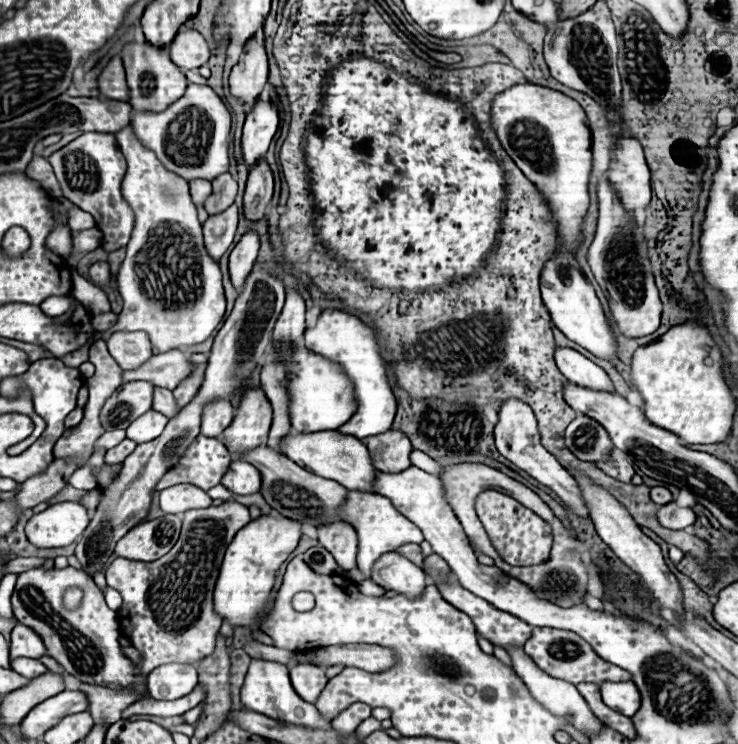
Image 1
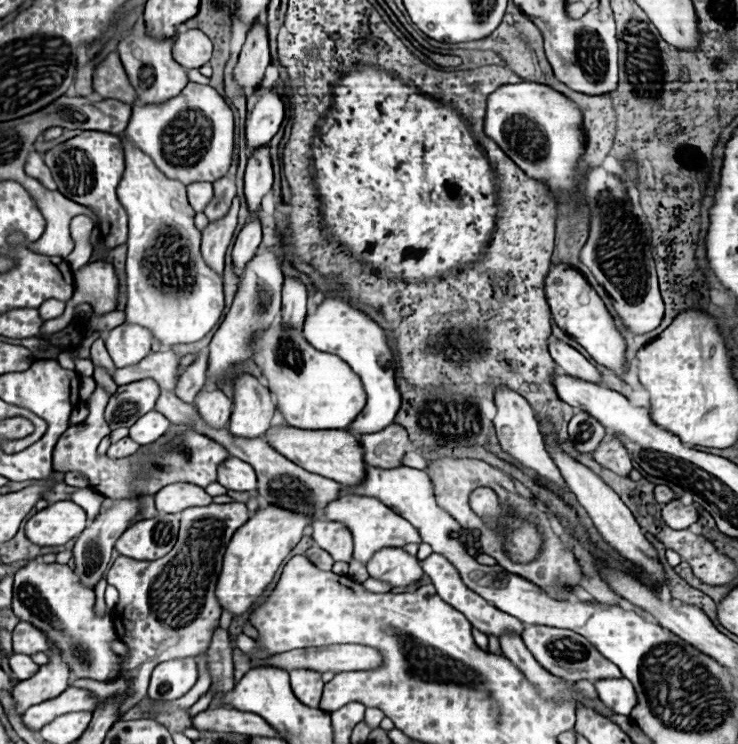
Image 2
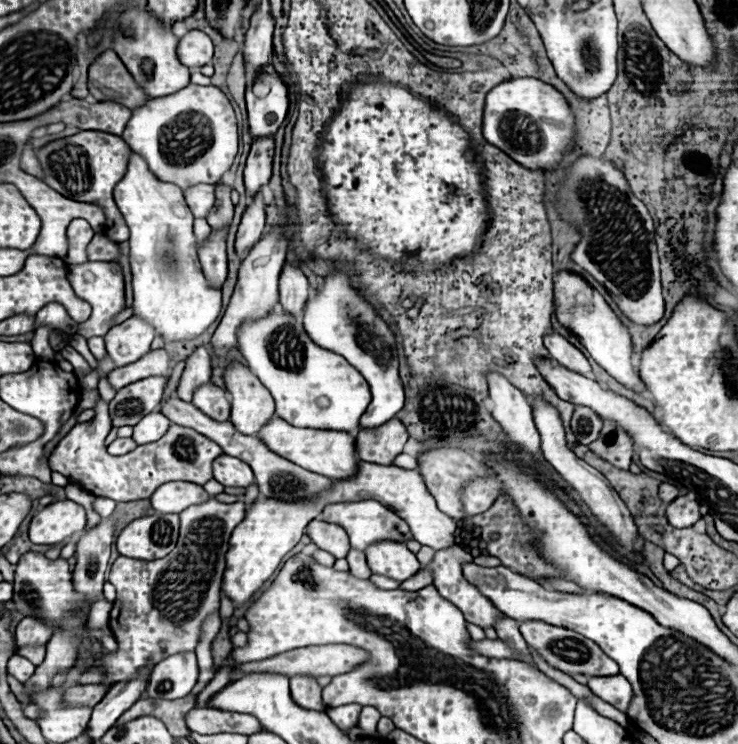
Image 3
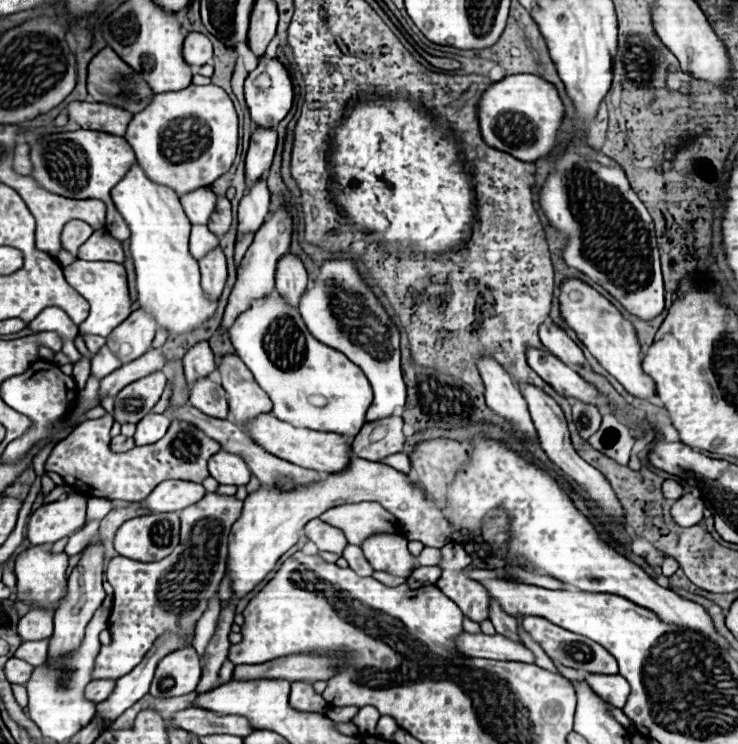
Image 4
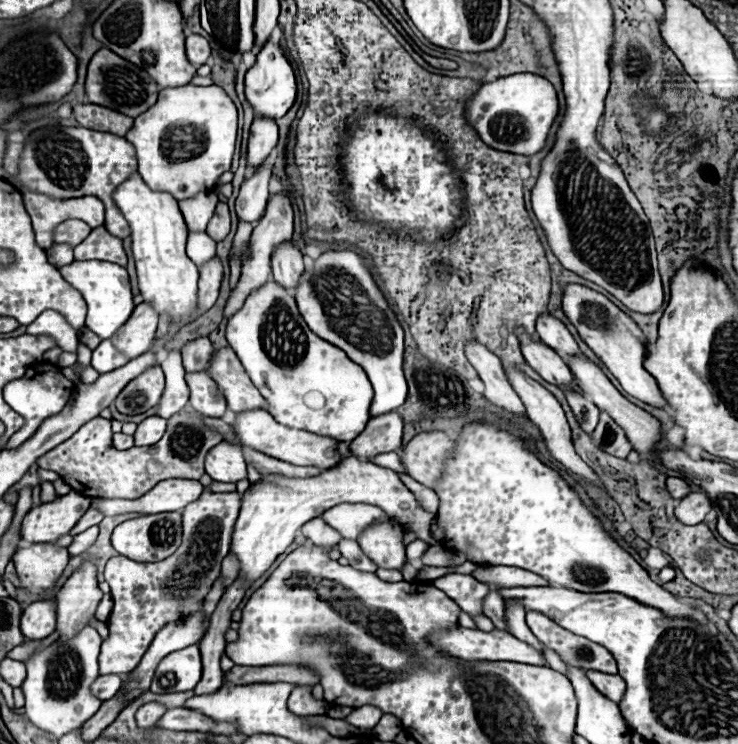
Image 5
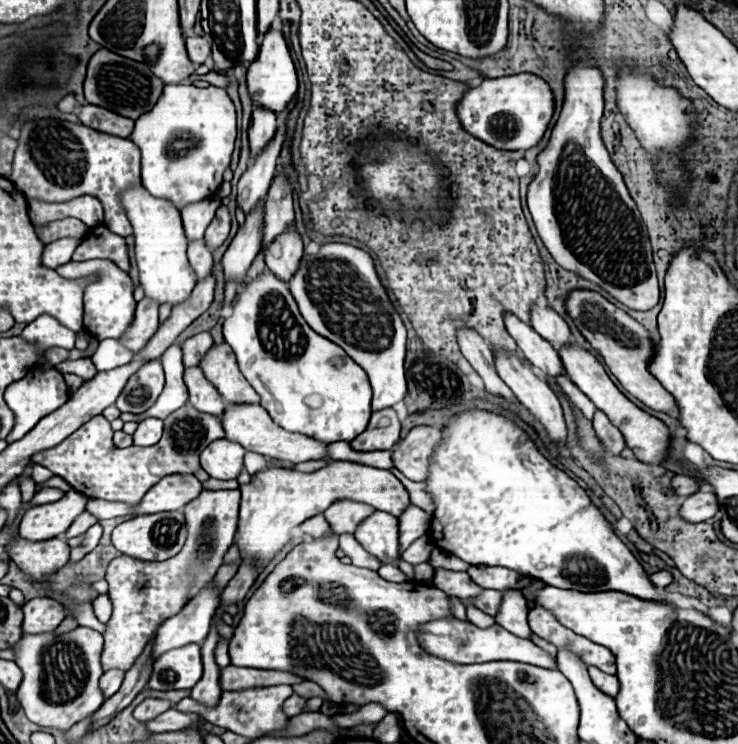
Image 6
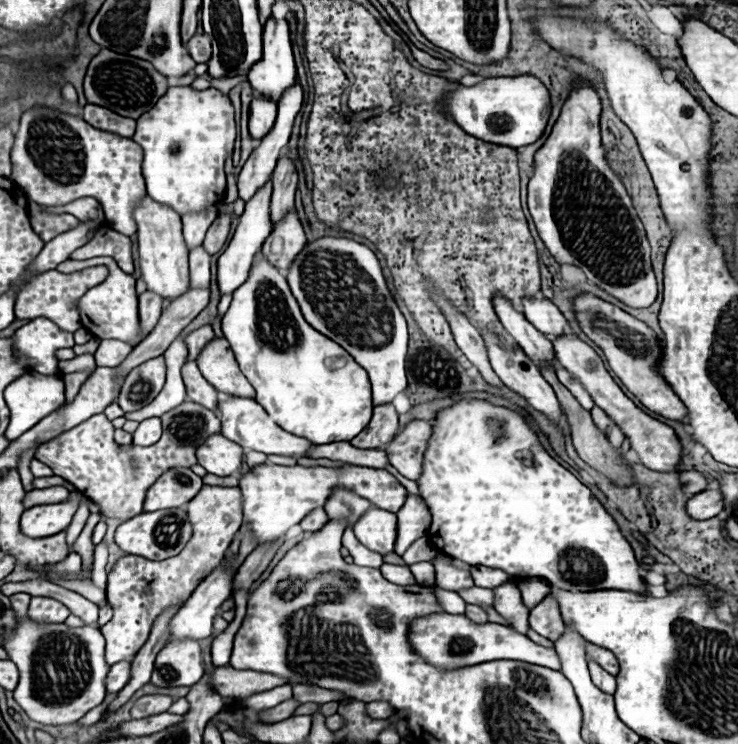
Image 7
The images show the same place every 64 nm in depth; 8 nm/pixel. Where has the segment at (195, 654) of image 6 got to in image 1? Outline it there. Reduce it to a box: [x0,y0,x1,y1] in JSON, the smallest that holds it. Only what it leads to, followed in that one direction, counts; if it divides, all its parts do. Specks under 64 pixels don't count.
[148,664,198,700]

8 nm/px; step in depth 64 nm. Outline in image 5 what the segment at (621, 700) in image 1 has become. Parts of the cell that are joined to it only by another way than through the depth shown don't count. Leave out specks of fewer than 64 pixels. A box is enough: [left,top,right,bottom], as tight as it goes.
[586,670,626,702]

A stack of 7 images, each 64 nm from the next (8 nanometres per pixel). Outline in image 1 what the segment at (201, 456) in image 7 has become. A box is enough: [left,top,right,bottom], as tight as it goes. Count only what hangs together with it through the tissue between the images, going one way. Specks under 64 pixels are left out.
[220,460,260,494]

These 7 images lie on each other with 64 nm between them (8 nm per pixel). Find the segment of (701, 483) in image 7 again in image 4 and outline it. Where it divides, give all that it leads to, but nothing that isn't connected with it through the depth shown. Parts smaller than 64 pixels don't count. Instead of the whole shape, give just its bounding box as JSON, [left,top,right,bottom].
[662,480,684,500]

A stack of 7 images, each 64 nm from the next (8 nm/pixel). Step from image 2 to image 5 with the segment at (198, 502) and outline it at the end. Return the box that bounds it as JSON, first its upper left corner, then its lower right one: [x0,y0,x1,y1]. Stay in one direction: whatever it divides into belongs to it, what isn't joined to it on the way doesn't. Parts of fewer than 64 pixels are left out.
[94,478,204,516]

